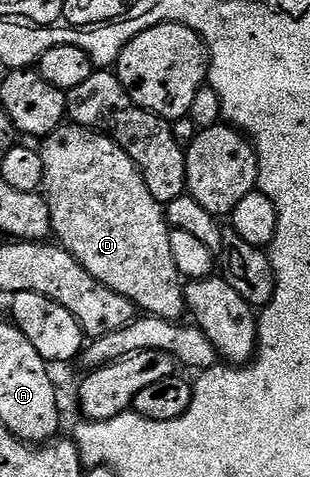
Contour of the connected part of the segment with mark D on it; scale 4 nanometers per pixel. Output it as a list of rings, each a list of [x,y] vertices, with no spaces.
[[[63,126],[56,129],[51,136],[45,137],[41,141],[40,151],[44,162],[44,178],[42,179],[41,191],[45,195],[46,205],[50,207],[50,225],[53,235],[55,237],[58,235],[56,237],[57,243],[66,251],[71,252],[80,262],[80,266],[84,266],[84,270],[88,270],[88,274],[92,274],[92,278],[96,278],[96,282],[104,282],[104,286],[108,286],[108,290],[116,290],[116,294],[124,294],[124,298],[128,298],[128,302],[132,302],[135,309],[141,310],[148,316],[159,316],[165,320],[181,321],[187,315],[188,309],[184,278],[176,270],[176,258],[172,258],[172,242],[170,241],[172,229],[166,222],[163,205],[159,204],[156,198],[152,198],[152,190],[148,190],[148,186],[142,177],[142,171],[135,166],[128,153],[106,133],[77,126]]]

